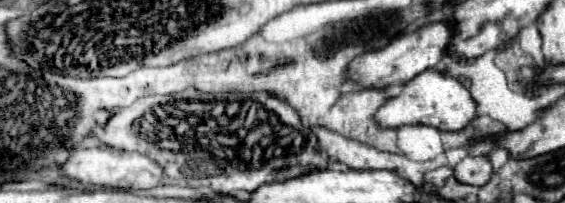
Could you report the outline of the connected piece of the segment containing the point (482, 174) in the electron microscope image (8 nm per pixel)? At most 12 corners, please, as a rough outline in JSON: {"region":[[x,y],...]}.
{"region":[[464,157],[454,175],[468,185],[484,185],[492,177],[488,157]]}

